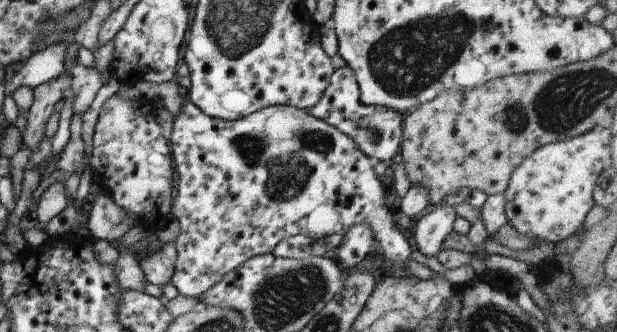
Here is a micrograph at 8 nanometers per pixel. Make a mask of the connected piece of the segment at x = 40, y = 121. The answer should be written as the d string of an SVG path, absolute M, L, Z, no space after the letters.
M64 70L58 77L33 89L34 101L28 115L28 125L21 134L28 149L36 149L44 139L46 123L54 111L54 105L70 91L72 80L72 71Z

